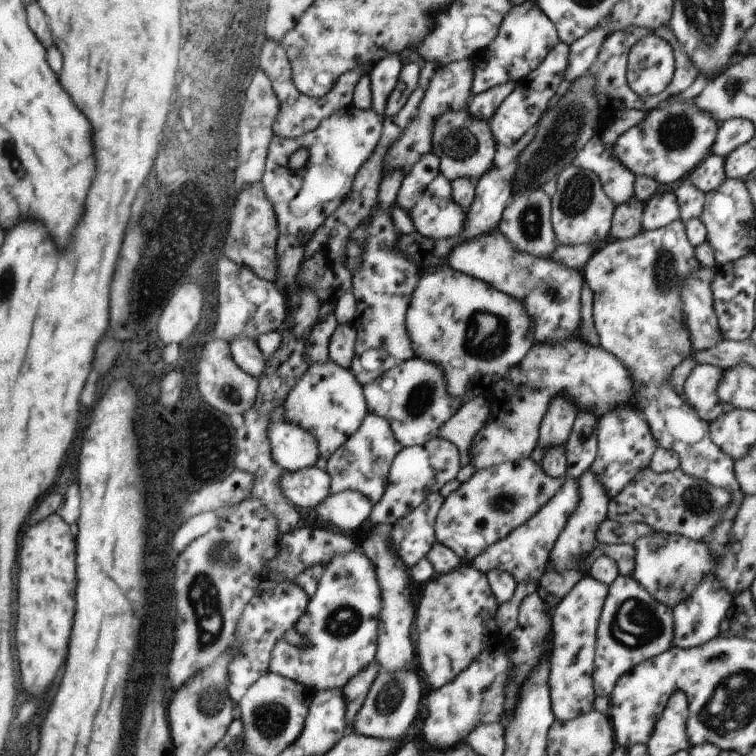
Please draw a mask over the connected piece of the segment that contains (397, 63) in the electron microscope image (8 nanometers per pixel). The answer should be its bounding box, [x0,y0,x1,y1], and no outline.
[367,54,403,118]

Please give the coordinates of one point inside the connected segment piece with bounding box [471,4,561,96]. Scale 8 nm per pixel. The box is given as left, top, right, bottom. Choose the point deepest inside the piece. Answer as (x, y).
(526, 37)

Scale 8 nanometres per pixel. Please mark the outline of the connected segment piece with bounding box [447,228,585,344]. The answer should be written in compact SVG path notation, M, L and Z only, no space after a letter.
M497 228L489 234L481 234L475 240L461 242L451 250L447 258L447 266L477 280L487 282L495 290L501 290L521 302L525 302L527 314L535 320L535 344L543 342L561 342L569 334L577 336L577 326L581 322L581 288L585 284L583 276L555 260L535 258L531 254L523 254L515 250L515 244L503 236Z

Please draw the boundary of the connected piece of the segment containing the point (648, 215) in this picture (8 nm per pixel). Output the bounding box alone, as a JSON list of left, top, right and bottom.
[641,194,681,230]

